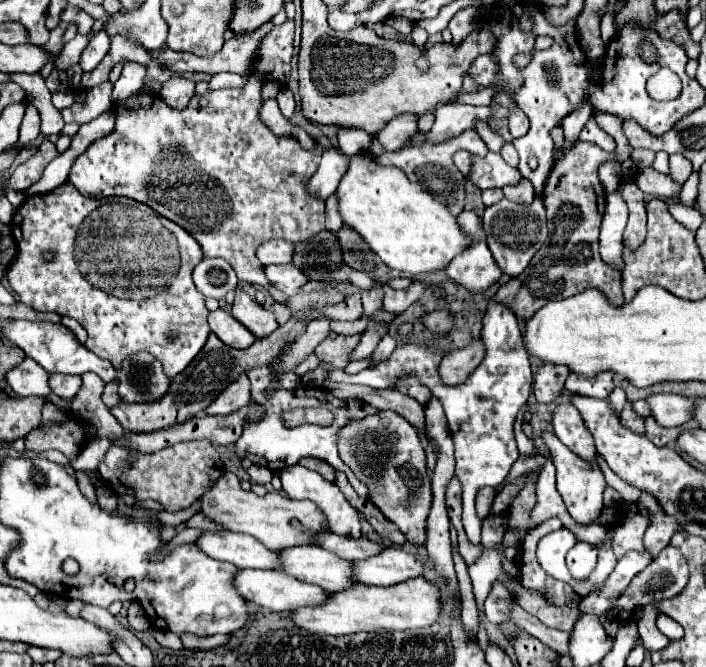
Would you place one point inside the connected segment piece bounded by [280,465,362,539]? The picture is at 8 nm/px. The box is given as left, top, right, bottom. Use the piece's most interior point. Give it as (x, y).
(299, 483)

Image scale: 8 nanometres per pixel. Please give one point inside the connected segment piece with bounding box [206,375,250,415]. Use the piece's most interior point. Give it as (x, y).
(234, 397)

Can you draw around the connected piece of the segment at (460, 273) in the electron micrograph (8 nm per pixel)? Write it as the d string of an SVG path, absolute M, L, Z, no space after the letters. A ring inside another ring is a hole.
M478 241L456 259L452 259L452 263L446 267L446 275L450 281L462 285L464 289L482 293L500 281L502 271L496 265L486 241Z

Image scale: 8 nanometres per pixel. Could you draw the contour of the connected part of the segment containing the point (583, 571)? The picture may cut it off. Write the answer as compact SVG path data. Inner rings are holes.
M578 543L566 553L566 565L576 579L586 579L590 571L596 567L598 549L590 543Z

